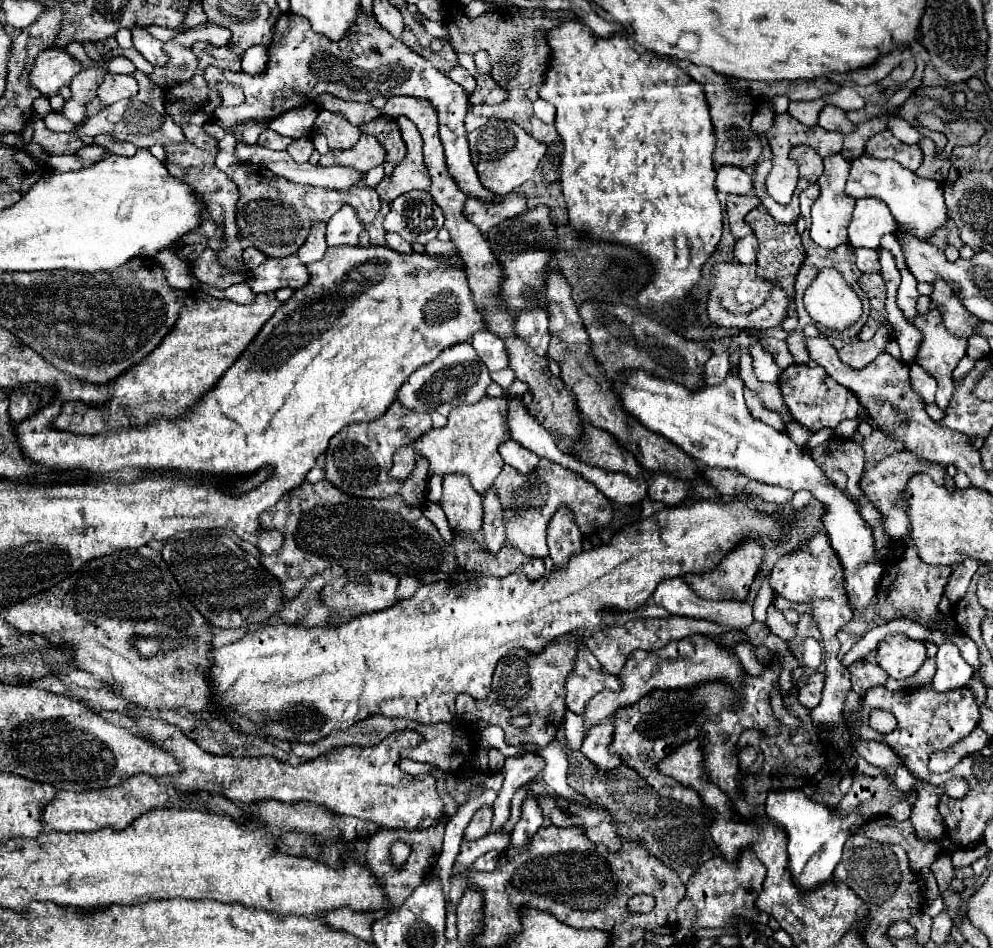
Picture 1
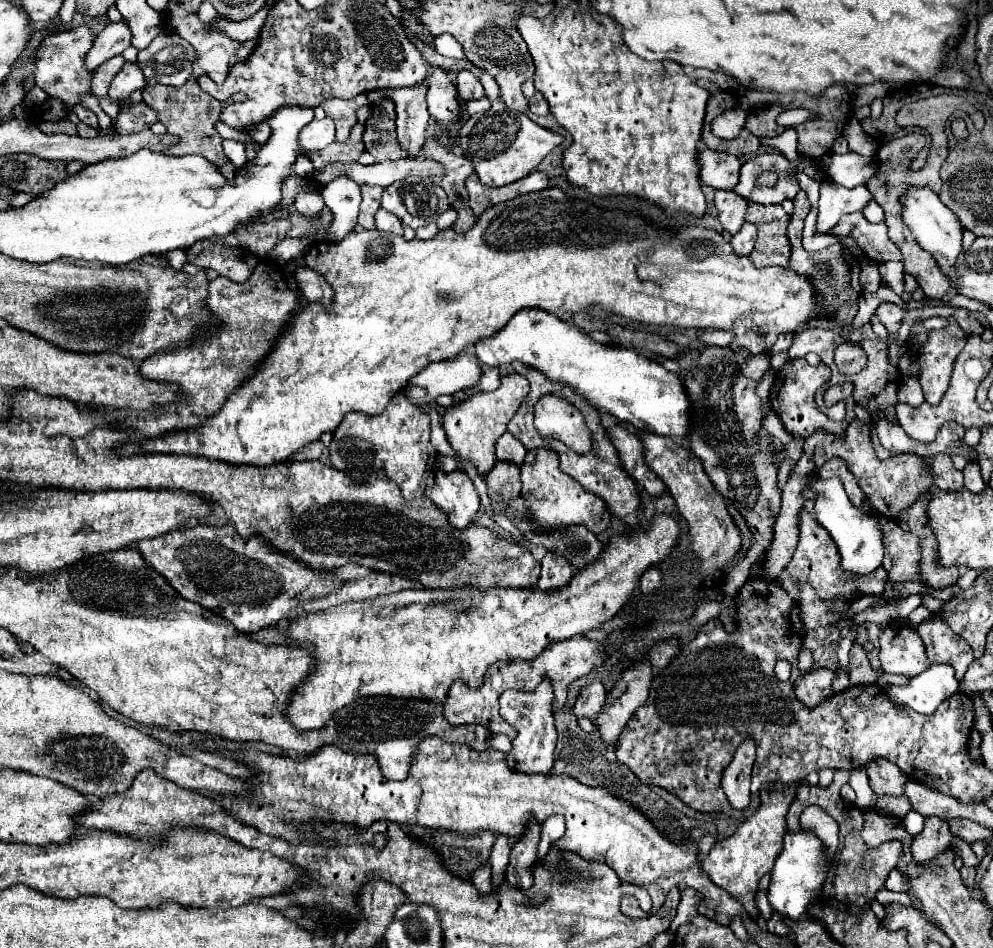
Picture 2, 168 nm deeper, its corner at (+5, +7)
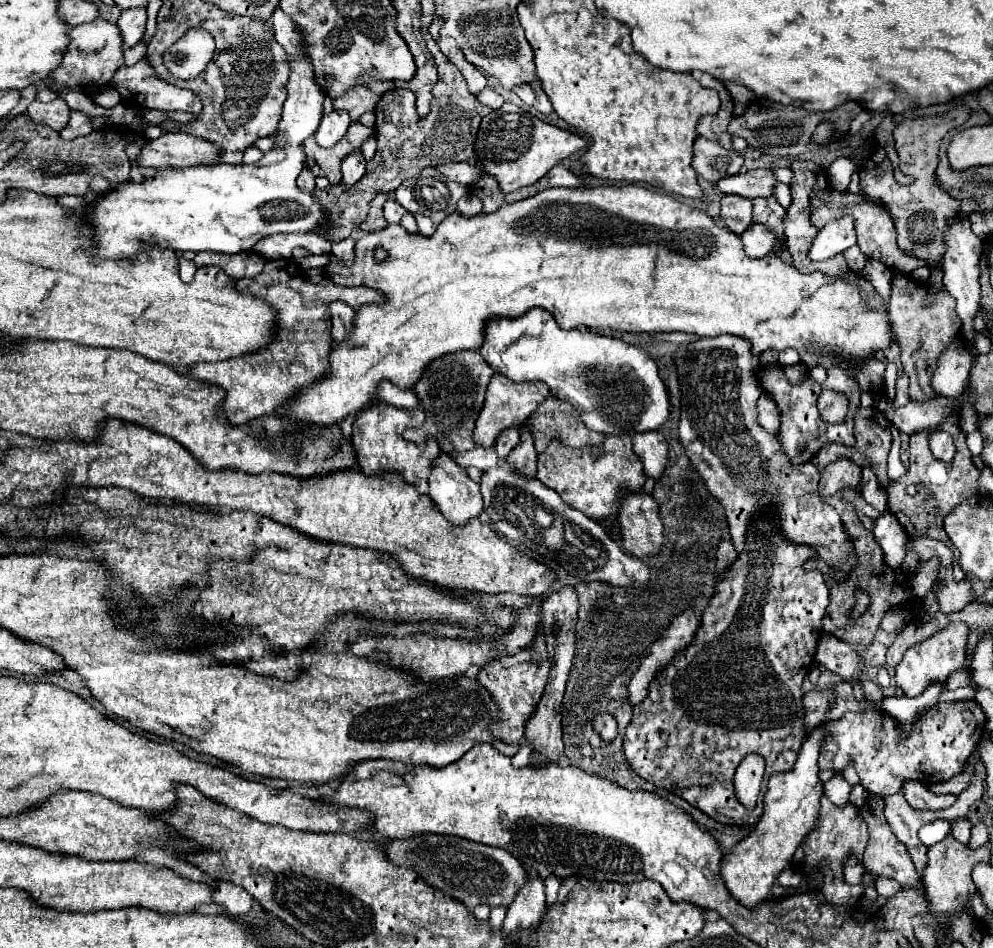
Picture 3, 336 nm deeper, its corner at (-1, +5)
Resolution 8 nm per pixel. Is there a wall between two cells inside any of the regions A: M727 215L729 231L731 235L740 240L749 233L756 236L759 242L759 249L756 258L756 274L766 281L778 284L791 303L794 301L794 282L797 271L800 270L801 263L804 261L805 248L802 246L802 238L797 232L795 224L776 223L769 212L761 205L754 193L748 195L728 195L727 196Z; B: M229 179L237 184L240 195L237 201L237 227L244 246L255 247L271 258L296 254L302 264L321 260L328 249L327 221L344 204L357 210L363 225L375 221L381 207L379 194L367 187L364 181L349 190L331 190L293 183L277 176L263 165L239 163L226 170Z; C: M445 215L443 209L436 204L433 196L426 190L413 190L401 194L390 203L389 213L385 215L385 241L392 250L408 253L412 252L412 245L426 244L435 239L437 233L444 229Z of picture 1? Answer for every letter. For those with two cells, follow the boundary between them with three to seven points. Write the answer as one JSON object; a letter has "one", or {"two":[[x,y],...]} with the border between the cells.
{"A":{"two":[[760,204],[745,217],[746,223],[752,232]]},"B":{"two":[[325,222],[316,218],[309,225],[308,233],[303,243],[296,250],[296,253]]},"C":{"two":[[386,231],[398,233],[411,245]]}}

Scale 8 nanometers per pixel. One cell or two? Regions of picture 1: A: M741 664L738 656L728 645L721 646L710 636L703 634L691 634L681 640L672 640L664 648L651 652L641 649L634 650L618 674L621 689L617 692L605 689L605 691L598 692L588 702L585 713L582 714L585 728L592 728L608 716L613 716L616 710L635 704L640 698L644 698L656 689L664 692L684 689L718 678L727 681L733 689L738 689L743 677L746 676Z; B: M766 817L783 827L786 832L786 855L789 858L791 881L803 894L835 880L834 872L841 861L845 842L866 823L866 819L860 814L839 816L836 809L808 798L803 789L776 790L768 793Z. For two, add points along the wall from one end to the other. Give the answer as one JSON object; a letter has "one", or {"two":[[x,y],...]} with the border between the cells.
{"A":"one","B":"one"}

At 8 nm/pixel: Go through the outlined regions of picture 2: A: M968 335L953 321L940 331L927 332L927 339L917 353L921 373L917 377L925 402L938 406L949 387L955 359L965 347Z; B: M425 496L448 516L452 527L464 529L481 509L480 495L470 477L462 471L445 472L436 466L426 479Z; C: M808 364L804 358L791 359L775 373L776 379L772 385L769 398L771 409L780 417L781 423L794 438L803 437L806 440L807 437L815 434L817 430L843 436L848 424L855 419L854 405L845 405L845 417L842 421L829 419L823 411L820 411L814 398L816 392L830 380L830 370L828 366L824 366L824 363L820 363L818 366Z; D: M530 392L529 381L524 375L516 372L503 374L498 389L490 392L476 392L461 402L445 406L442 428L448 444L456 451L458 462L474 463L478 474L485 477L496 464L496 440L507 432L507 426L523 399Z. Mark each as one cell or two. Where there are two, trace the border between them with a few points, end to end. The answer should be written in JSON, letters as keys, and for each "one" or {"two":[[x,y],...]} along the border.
{"A":"one","B":"one","C":"one","D":"one"}

